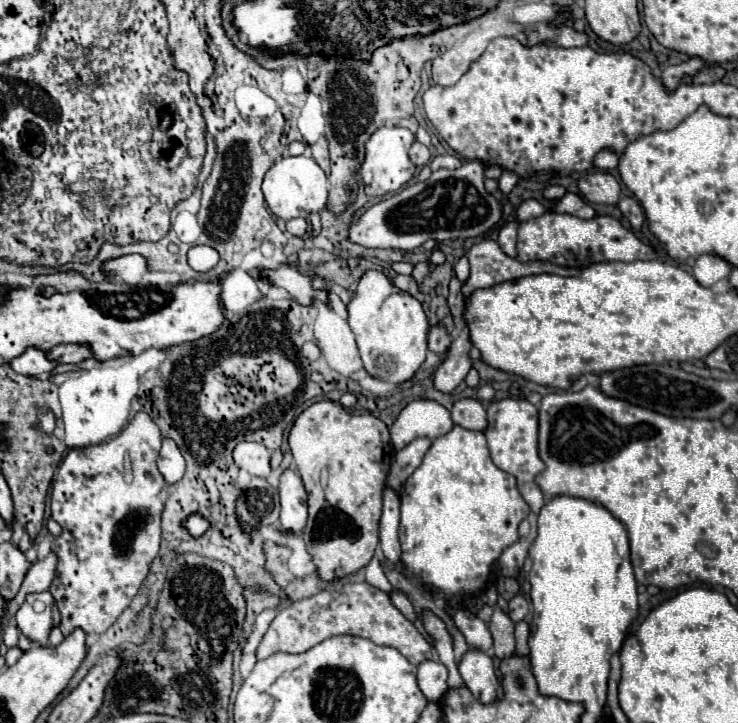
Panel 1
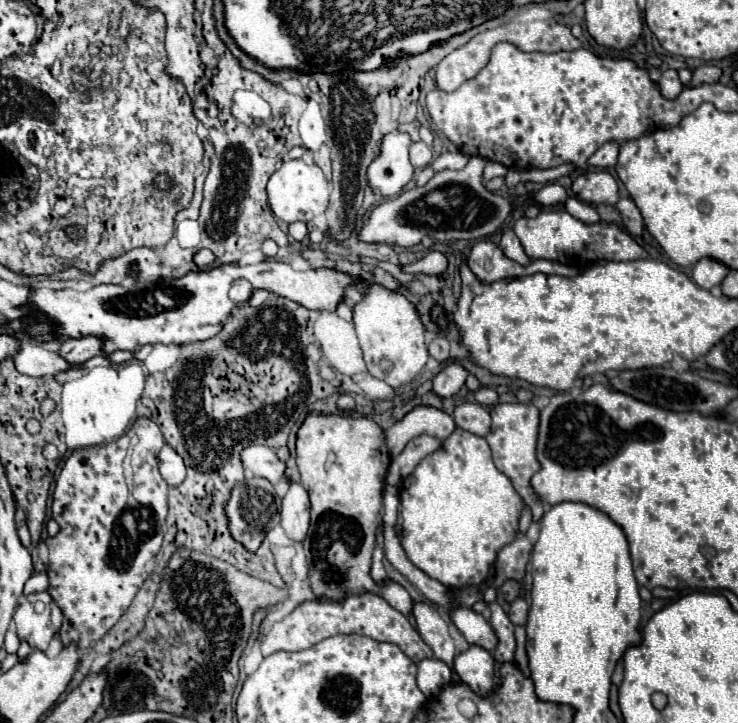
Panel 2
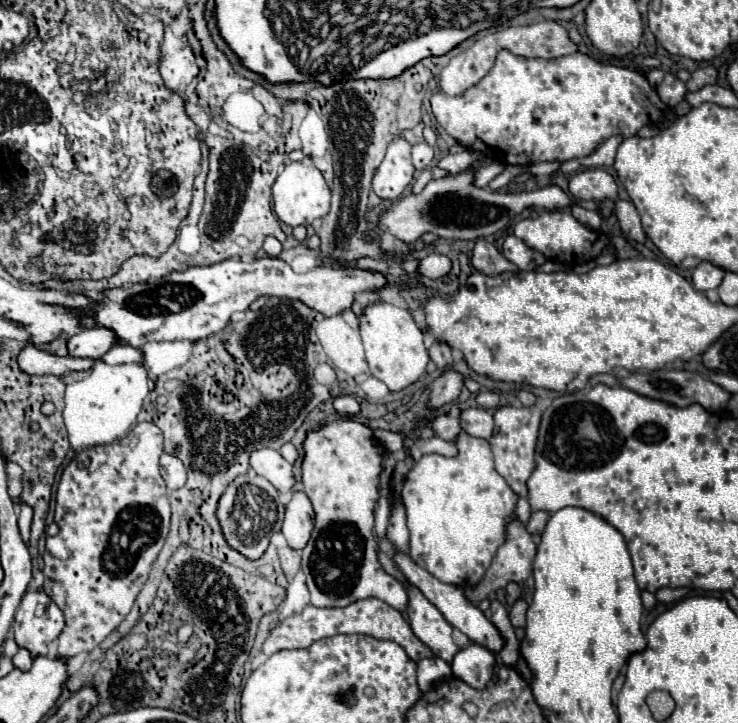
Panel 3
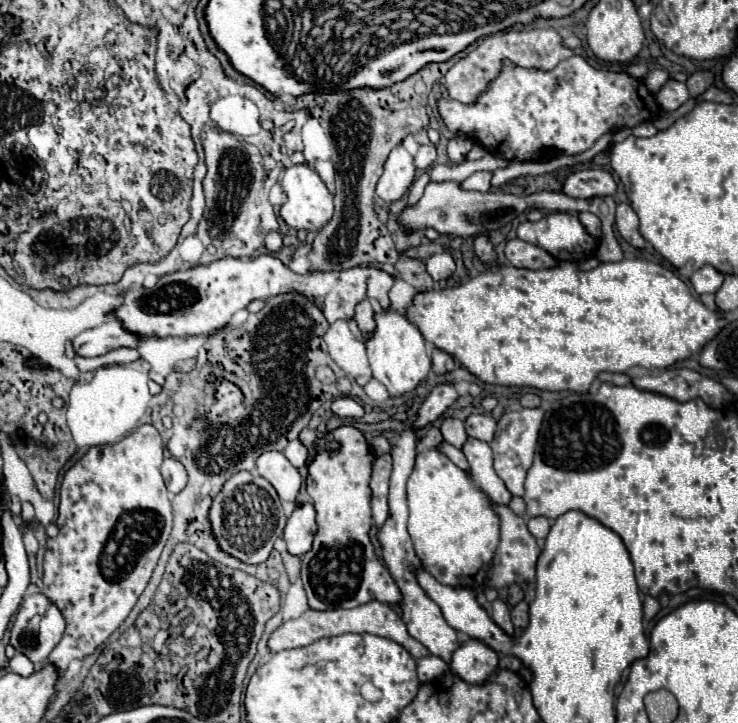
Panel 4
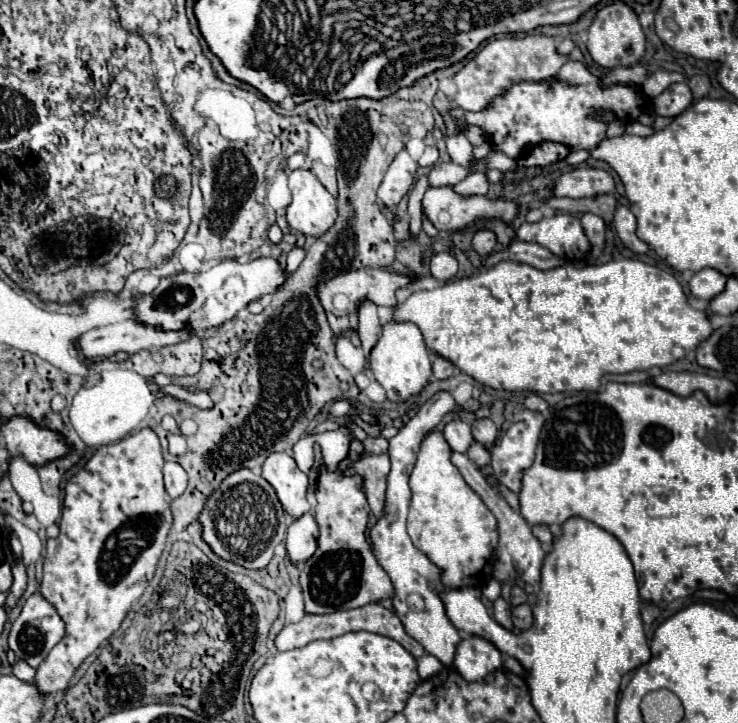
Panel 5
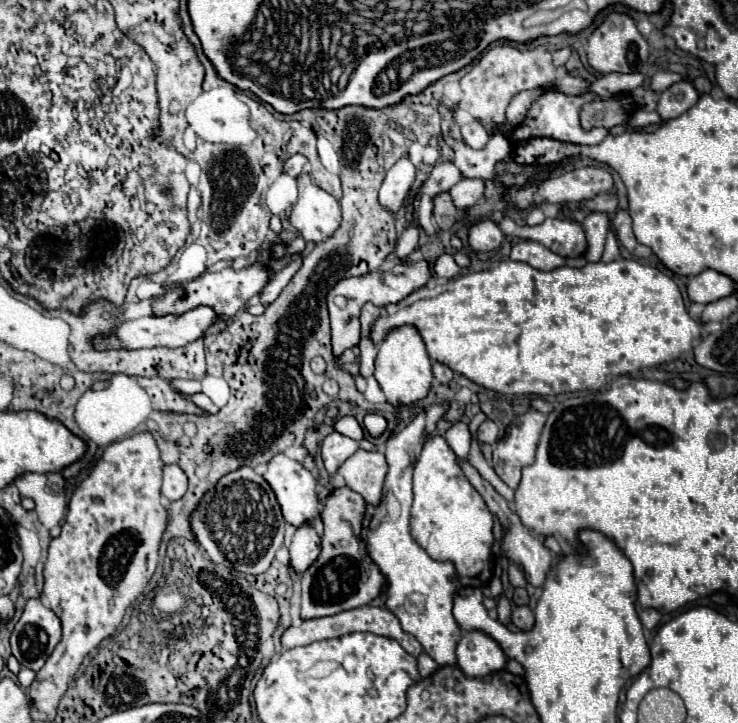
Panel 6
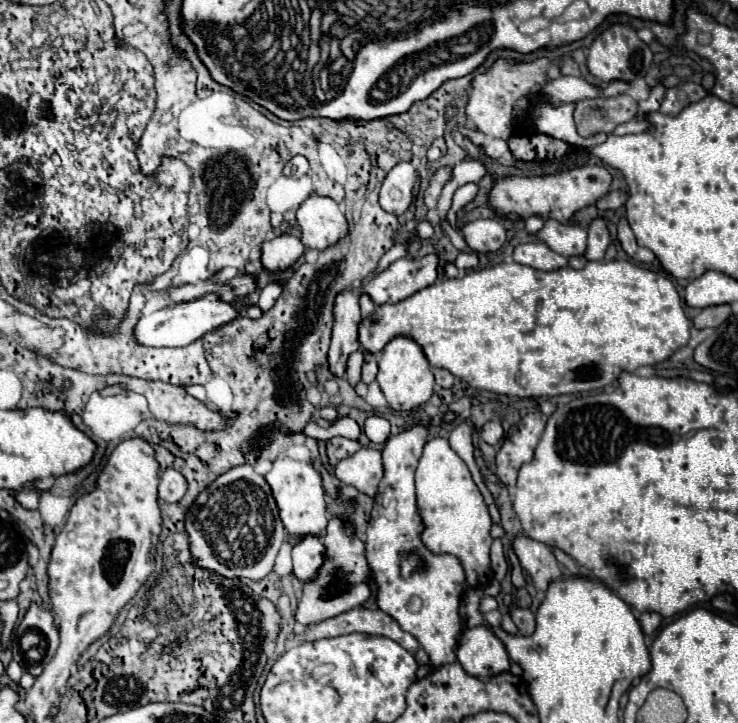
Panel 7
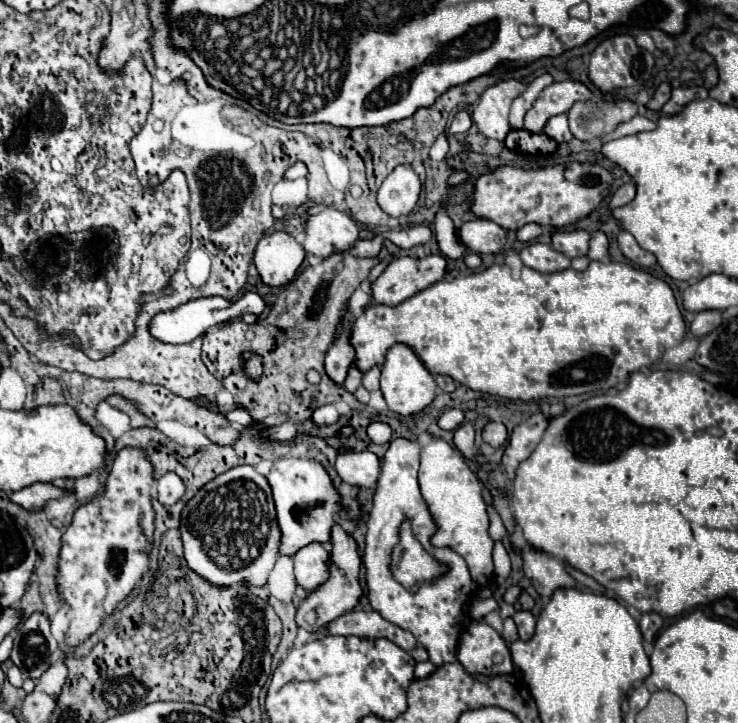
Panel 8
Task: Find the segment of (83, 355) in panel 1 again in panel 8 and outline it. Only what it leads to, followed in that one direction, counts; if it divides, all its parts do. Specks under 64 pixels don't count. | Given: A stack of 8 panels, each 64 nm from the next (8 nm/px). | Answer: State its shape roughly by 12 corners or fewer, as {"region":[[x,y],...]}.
{"region":[[246,292],[236,302],[220,296],[190,300],[160,312],[150,332],[186,344],[236,316],[266,308]]}

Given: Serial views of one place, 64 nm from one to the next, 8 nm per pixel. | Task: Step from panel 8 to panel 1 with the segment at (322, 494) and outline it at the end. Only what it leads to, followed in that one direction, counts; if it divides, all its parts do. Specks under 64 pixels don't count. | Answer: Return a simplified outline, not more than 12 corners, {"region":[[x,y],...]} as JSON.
{"region":[[242,442],[234,462],[252,476],[268,478],[270,450],[264,444]]}

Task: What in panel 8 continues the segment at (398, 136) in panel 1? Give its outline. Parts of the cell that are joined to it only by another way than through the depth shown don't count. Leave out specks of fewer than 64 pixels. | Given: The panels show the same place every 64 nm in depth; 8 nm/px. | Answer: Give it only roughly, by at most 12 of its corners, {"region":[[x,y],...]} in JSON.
{"region":[[396,166],[378,190],[386,214],[406,218],[422,182],[412,166]]}

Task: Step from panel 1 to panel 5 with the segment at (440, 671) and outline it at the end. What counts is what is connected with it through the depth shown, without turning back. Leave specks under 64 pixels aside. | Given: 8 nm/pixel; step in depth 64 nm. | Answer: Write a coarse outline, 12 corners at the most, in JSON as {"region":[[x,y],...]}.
{"region":[[430,654],[420,656],[418,674],[422,680],[442,668],[440,660]]}

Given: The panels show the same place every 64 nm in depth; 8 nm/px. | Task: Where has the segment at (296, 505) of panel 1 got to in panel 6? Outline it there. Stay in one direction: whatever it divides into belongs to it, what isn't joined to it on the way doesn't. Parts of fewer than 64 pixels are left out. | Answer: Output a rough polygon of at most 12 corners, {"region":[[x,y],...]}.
{"region":[[300,526],[290,544],[290,566],[306,572],[320,556],[314,526]]}

